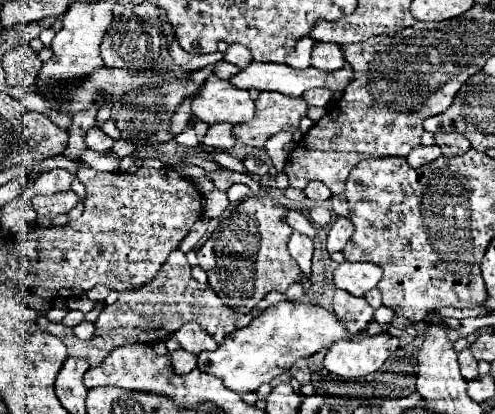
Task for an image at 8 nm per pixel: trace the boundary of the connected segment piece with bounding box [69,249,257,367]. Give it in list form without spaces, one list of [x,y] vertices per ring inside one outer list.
[[[177,249],[167,257],[159,273],[153,277],[153,281],[149,281],[147,285],[139,289],[121,293],[117,303],[107,305],[99,313],[99,319],[95,321],[97,335],[87,343],[89,349],[69,351],[69,353],[85,359],[91,367],[97,367],[111,353],[111,349],[137,343],[137,341],[153,343],[153,341],[165,339],[189,321],[199,323],[207,333],[213,333],[213,339],[217,345],[223,345],[229,333],[249,325],[255,315],[257,315],[255,311],[243,315],[243,313],[235,313],[233,309],[227,309],[227,305],[219,301],[219,297],[215,295],[215,291],[211,291],[209,285],[201,285],[199,281],[193,279],[191,267],[185,265],[185,255]]]

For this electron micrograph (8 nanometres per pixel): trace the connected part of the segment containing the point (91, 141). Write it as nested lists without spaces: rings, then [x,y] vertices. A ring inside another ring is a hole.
[[[91,127],[91,129],[89,129],[89,133],[87,133],[87,137],[85,137],[85,143],[87,143],[89,149],[93,149],[93,151],[97,151],[97,153],[107,153],[107,151],[111,151],[111,147],[113,147],[113,139],[107,137],[107,135],[105,135],[101,129],[97,129],[97,127]]]

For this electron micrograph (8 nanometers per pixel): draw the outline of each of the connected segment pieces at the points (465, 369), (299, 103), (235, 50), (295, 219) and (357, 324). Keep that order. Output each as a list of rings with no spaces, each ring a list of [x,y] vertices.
[[[465,349],[465,351],[459,353],[459,365],[461,365],[461,375],[465,379],[479,377],[479,373],[477,373],[477,361],[471,357],[471,351],[469,349]]]
[[[259,93],[255,99],[255,117],[249,123],[235,125],[235,135],[243,145],[249,147],[265,147],[267,139],[277,135],[279,131],[297,131],[299,121],[307,115],[307,103],[303,97],[283,97],[283,93]]]
[[[229,45],[223,59],[233,63],[233,65],[237,65],[237,67],[247,67],[253,61],[251,53],[243,45]]]
[[[287,211],[285,221],[287,221],[293,229],[299,229],[303,235],[309,235],[311,239],[317,235],[317,229],[313,227],[313,223],[311,223],[301,211]]]
[[[339,289],[333,297],[333,311],[351,333],[365,329],[367,323],[373,319],[373,307],[367,303],[365,297],[351,297],[349,293],[343,293]]]

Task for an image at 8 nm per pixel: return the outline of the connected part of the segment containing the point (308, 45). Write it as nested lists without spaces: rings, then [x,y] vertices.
[[[303,37],[303,41],[297,43],[297,49],[285,59],[285,65],[291,65],[295,69],[307,69],[311,65],[311,49],[317,41],[311,41],[311,37]]]

